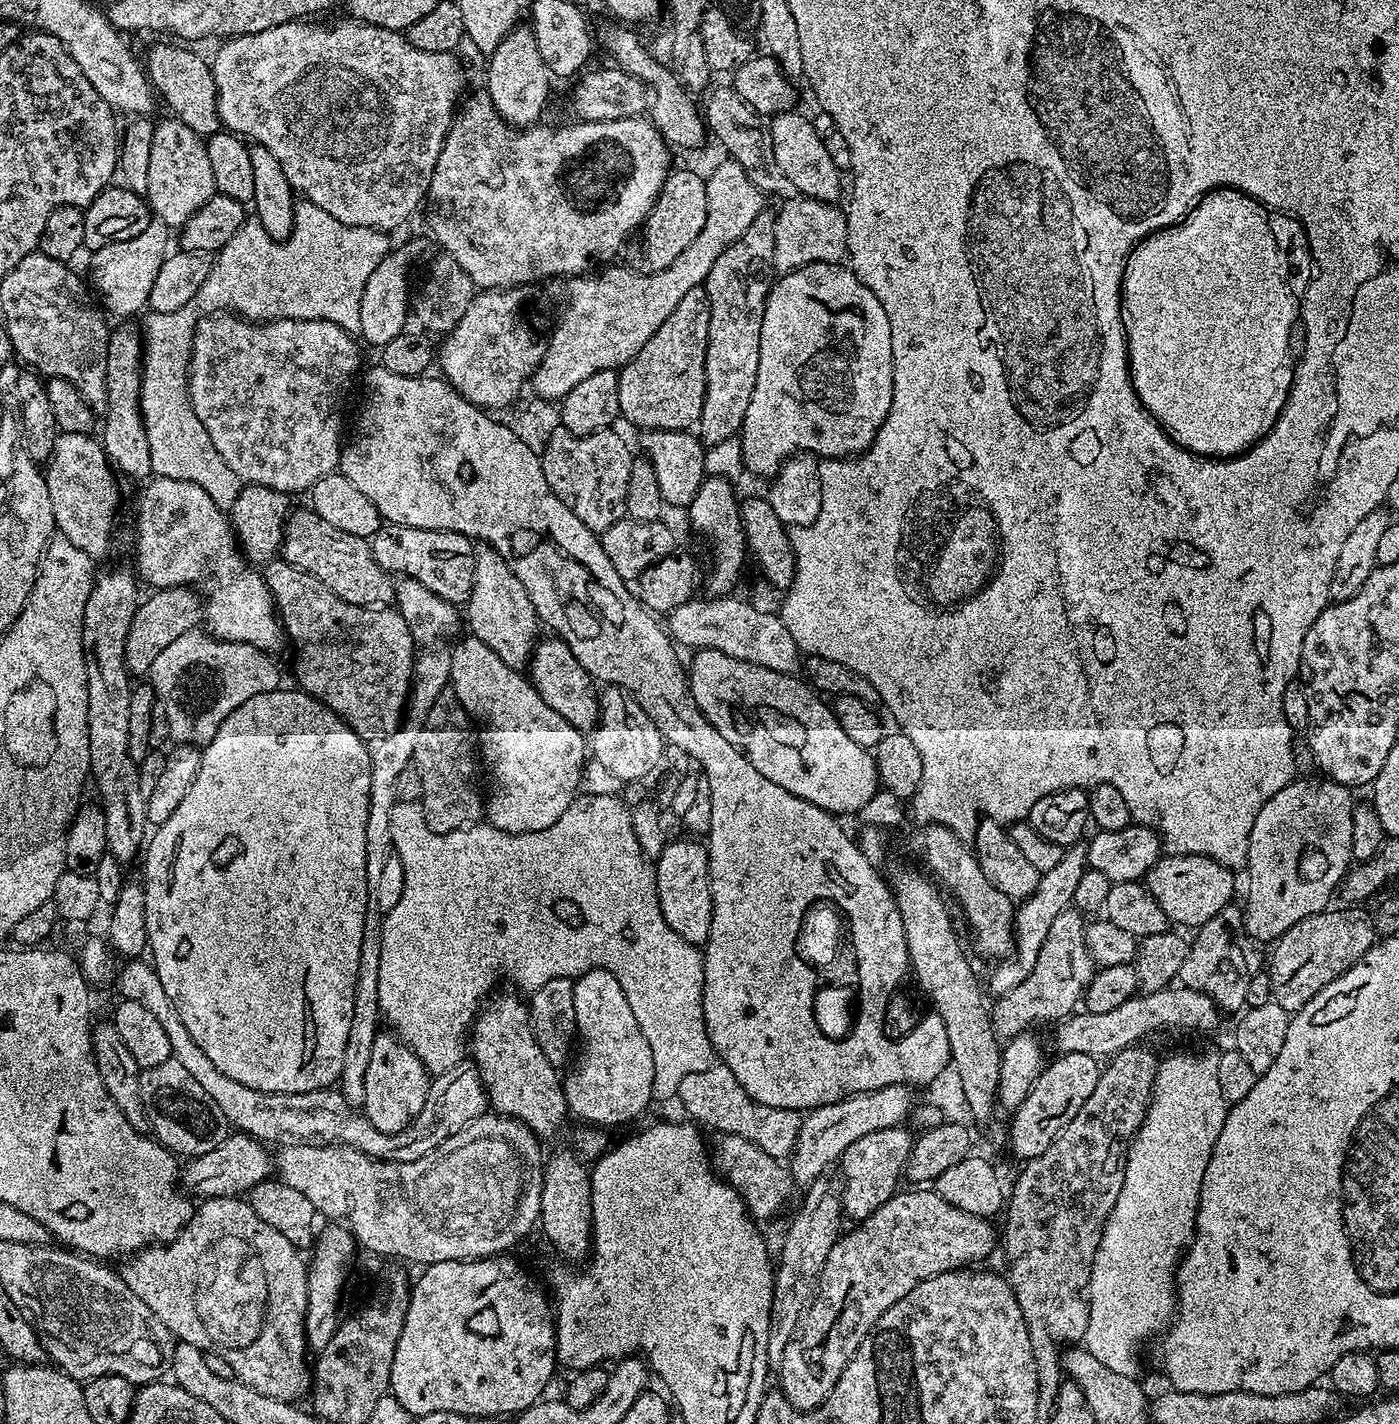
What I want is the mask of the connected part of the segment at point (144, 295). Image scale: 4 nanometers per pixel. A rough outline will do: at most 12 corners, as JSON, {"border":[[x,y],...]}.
{"border":[[153,216],[142,233],[95,249],[89,285],[101,307],[147,307],[172,230]]}

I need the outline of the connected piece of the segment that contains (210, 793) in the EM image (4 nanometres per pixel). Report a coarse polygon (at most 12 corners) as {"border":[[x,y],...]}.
{"border":[[246,698],[143,849],[150,963],[226,1078],[335,1085],[369,745]]}

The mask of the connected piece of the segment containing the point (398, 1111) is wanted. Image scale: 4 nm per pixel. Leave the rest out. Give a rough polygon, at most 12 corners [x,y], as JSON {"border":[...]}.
{"border":[[377,1035],[362,1114],[402,1130],[426,1106],[430,1073],[395,1035]]}

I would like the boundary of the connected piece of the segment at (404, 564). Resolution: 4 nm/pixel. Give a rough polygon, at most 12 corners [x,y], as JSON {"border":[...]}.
{"border":[[381,523],[382,570],[467,605],[473,541],[457,532]]}

